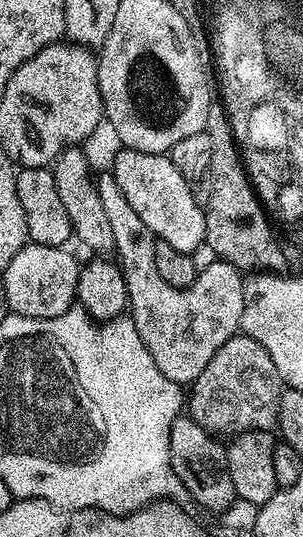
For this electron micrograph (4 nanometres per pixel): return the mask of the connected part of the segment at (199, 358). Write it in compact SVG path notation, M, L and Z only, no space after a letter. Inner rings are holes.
M112 174L97 176L95 180L99 202L103 202L103 211L107 214L107 222L111 222L111 234L115 234L115 256L119 261L119 267L125 285L127 286L127 305L128 315L131 317L131 323L135 330L139 332L139 338L143 340L143 346L155 358L155 366L159 370L164 368L203 368L232 336L238 335L241 319L243 318L243 286L245 281L241 269L231 266L225 260L216 258L210 259L210 264L198 271L195 282L186 288L176 288L167 286L163 278L159 278L159 270L155 270L155 246L157 240L153 232L143 226L143 218L135 214L135 210L123 198L123 190L115 182Z

